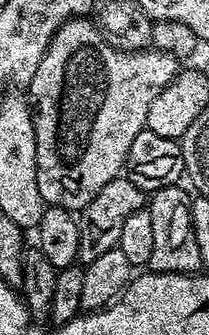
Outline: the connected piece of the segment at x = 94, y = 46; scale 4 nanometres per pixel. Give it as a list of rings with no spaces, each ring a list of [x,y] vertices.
[[[88,17],[62,24],[27,87],[37,141],[39,196],[45,205],[80,212],[106,184],[122,177],[131,140],[145,129],[151,100],[178,73],[178,59],[166,50],[117,50]]]

